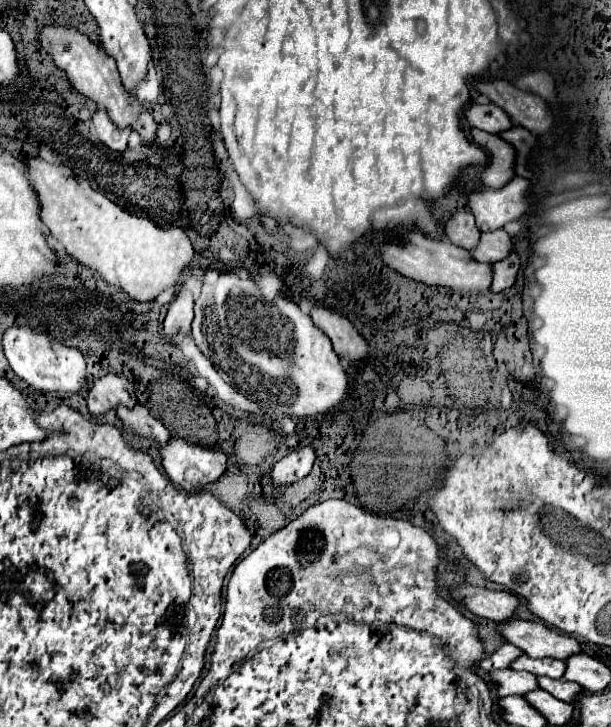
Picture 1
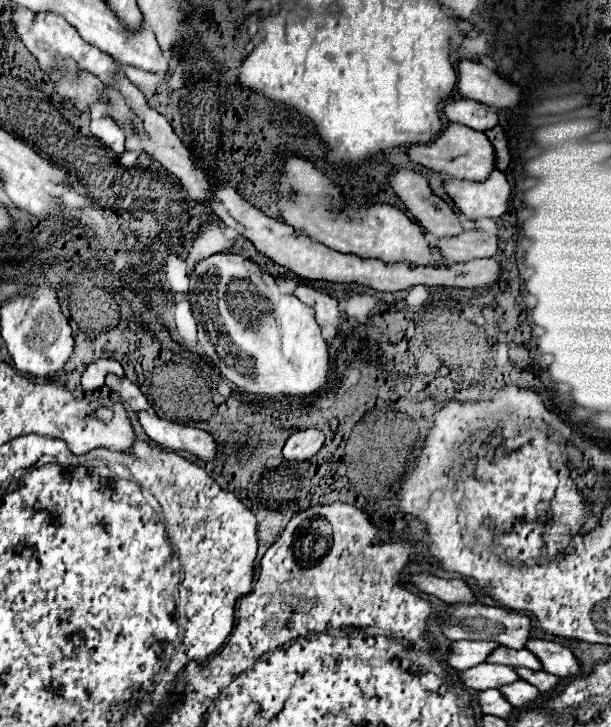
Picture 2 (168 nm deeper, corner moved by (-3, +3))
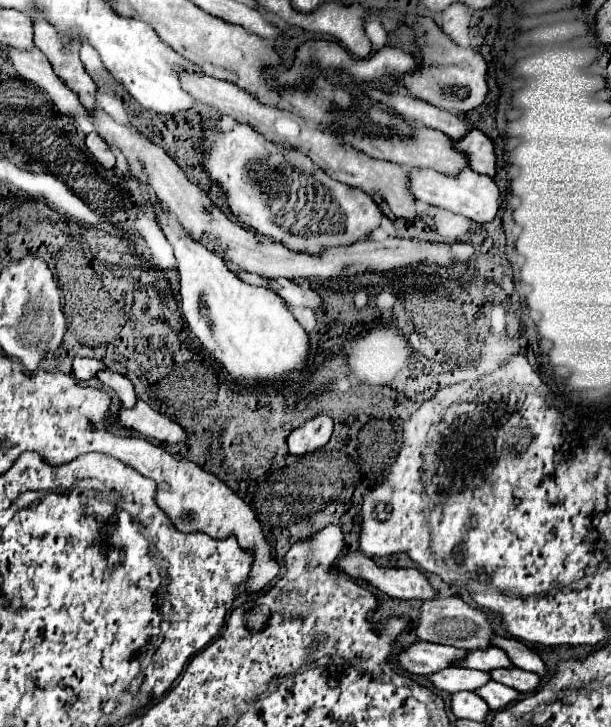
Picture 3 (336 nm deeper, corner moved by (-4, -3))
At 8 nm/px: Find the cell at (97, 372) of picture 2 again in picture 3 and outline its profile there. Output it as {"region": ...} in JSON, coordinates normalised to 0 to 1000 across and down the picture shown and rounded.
{"region":[[[121,492],[121,517],[128,523],[147,523],[157,517],[157,509],[170,509],[170,498],[151,492]]]}

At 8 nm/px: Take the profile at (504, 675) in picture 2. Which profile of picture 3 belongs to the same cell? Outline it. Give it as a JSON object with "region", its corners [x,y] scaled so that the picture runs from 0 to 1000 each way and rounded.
{"region":[[[746,916],[717,922],[710,927],[700,927],[697,933],[707,938],[710,946],[736,952],[736,955],[740,952],[753,952],[753,949],[773,952],[773,949],[792,944],[792,938],[802,935],[795,924],[769,922],[769,919],[746,919]]]}

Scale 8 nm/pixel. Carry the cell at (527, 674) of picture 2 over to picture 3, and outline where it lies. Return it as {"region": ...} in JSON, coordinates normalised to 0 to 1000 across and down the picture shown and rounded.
{"region":[[[815,919],[815,922],[802,922],[802,933],[825,941],[825,944],[835,944],[848,952],[874,952],[884,941],[884,933],[871,924],[861,924],[861,922],[848,922],[848,919]]]}

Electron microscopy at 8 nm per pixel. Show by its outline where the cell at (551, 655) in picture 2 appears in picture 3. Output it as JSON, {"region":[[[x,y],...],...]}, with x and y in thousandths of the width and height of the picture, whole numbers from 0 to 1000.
{"region":[[[802,875],[802,886],[825,894],[828,902],[835,905],[835,911],[851,919],[851,922],[864,922],[864,924],[874,924],[881,930],[890,930],[894,927],[894,913],[887,911],[887,905],[874,897],[874,894],[864,894],[851,880],[845,878],[835,878],[835,875]]]}

